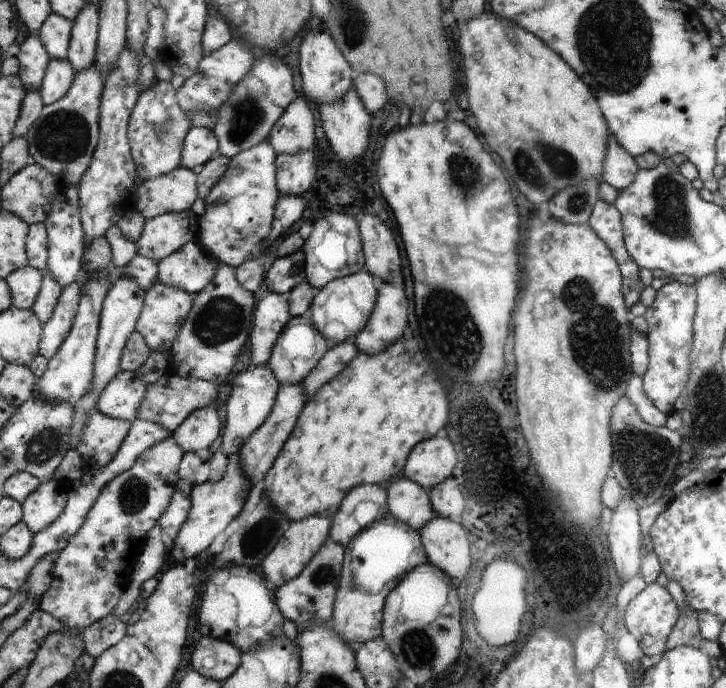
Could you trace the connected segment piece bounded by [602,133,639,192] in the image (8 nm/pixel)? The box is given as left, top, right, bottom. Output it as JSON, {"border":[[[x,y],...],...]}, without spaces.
{"border":[[[615,134],[608,136],[607,160],[604,161],[604,182],[608,182],[617,192],[626,190],[639,174],[634,157],[620,146]]]}

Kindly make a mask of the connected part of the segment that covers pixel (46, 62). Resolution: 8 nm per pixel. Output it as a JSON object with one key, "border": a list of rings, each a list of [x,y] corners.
{"border":[[[37,33],[31,34],[27,41],[21,45],[21,52],[18,57],[21,60],[19,75],[24,79],[28,94],[40,92],[44,86],[48,67],[52,62],[52,57],[44,46],[42,37]]]}

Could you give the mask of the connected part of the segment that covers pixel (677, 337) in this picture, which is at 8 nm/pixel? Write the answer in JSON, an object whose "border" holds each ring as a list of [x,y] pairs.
{"border":[[[671,280],[659,290],[653,303],[643,314],[648,323],[649,365],[642,376],[644,392],[648,400],[660,412],[670,414],[675,411],[674,402],[684,391],[691,376],[693,321],[696,312],[697,292],[695,284]]]}

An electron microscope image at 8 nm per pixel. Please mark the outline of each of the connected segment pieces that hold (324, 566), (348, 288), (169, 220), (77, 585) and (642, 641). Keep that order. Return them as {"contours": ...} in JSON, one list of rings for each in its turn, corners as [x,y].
{"contours":[[[[328,538],[322,544],[322,548],[312,556],[312,560],[304,566],[298,578],[272,589],[273,602],[283,618],[294,623],[297,632],[308,630],[314,624],[329,626],[333,622],[333,606],[340,582],[344,553],[344,546]]],[[[367,270],[356,272],[342,278],[331,280],[319,288],[308,311],[312,326],[323,334],[328,344],[340,344],[344,340],[354,339],[360,330],[371,320],[378,300],[377,280]]],[[[191,210],[152,218],[138,241],[140,255],[160,262],[199,236],[199,217]]],[[[171,433],[158,446],[148,450],[136,462],[134,469],[124,472],[104,488],[83,529],[72,538],[68,548],[61,552],[56,564],[54,582],[52,588],[44,594],[42,609],[54,614],[70,627],[77,626],[83,630],[115,612],[120,599],[131,585],[133,574],[138,571],[142,556],[147,553],[150,532],[160,524],[160,518],[175,494],[176,486],[181,480],[179,466],[182,464],[183,456],[180,444],[172,438]]],[[[658,581],[647,584],[640,593],[633,598],[622,611],[626,632],[630,632],[639,642],[639,646],[645,655],[660,657],[667,648],[667,639],[674,632],[678,624],[680,612],[670,592],[660,586]]]]}

